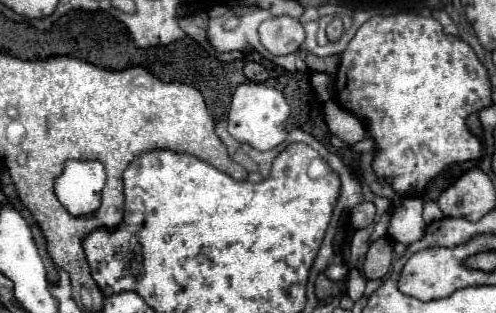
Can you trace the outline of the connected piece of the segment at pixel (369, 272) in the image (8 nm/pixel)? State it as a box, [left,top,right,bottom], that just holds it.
[364,236,394,279]

